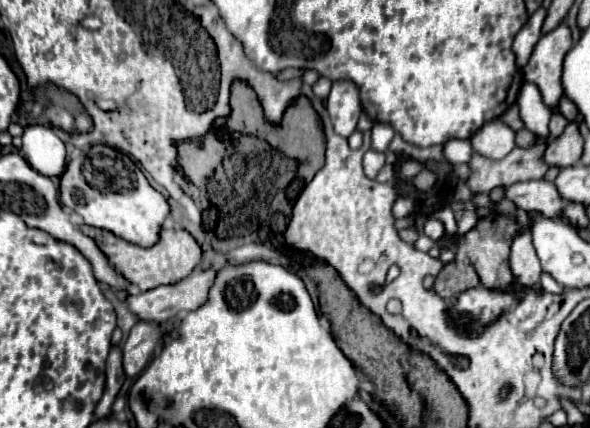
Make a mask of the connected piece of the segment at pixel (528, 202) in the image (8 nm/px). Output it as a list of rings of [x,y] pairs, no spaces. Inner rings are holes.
[[[544,180],[516,182],[506,190],[506,198],[526,212],[540,212],[544,218],[564,220],[564,200],[556,186]]]

